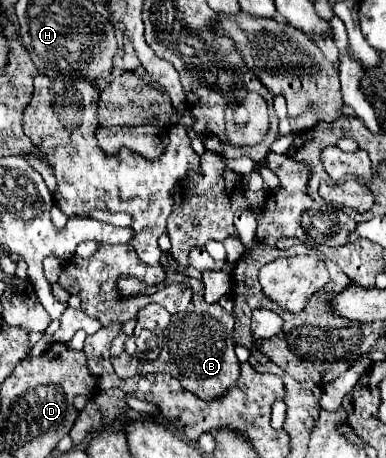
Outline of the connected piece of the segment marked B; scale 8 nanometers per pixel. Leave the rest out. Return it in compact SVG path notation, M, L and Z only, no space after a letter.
M193 293L187 311L171 317L161 357L157 361L169 363L167 369L173 377L177 377L181 383L189 383L189 391L203 401L211 401L225 393L225 389L239 377L239 363L233 349L233 325L233 317L227 315L219 303L211 305L203 299L203 293Z

